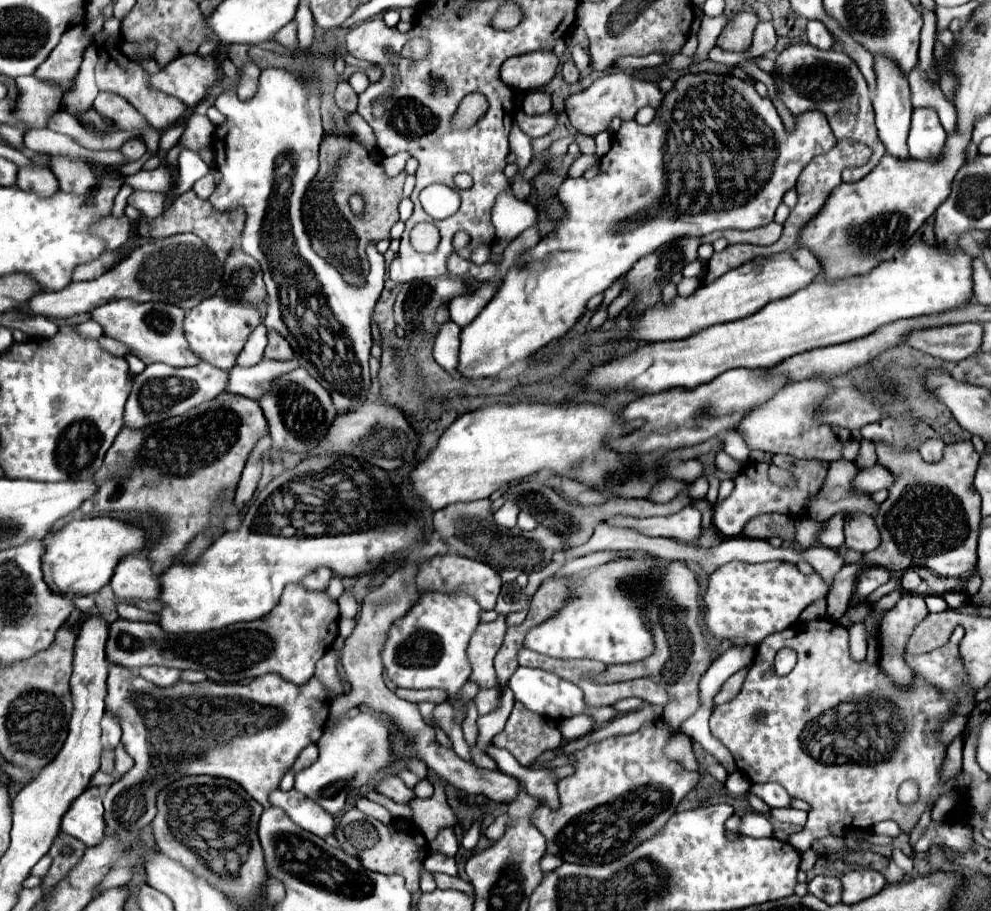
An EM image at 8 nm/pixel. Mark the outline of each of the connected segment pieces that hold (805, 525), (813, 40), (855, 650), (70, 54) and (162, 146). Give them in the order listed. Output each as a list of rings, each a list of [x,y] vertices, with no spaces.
[[[797,517],[795,519],[795,539],[803,547],[811,547],[815,543],[815,535],[823,525],[809,517]]]
[[[821,21],[807,23],[807,41],[821,51],[831,51],[835,47],[835,39],[831,37],[831,33],[827,31],[827,27]]]
[[[855,623],[851,629],[851,655],[855,657],[855,661],[863,661],[867,655],[867,641],[865,641],[865,625],[863,623]]]
[[[75,25],[67,29],[59,45],[49,55],[49,59],[35,71],[35,77],[59,83],[65,91],[69,91],[79,71],[85,49],[87,49],[87,39],[83,37],[83,27]]]
[[[180,123],[179,125],[172,125],[170,128],[163,131],[159,140],[159,151],[167,152],[174,147],[178,143],[184,130],[185,124]]]

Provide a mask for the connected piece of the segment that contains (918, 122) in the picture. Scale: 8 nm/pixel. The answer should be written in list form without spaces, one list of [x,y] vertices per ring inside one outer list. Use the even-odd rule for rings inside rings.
[[[913,109],[911,131],[907,139],[909,155],[915,159],[937,157],[945,145],[945,129],[933,109]]]

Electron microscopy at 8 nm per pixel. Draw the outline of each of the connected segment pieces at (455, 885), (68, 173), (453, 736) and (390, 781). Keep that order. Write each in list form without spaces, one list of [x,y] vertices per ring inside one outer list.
[[[435,873],[435,881],[437,881],[439,889],[457,889],[457,891],[463,891],[463,893],[473,893],[473,885],[469,885],[461,877],[451,877],[451,875],[443,875],[443,873]]]
[[[51,155],[49,169],[55,173],[63,191],[85,195],[97,185],[97,175],[87,161],[71,159],[65,155]]]
[[[443,701],[439,703],[434,710],[434,719],[438,726],[447,734],[447,737],[451,739],[451,745],[453,745],[453,751],[471,761],[471,755],[469,755],[469,745],[465,743],[463,739],[463,731],[461,731],[461,723],[455,723],[455,709],[451,707],[449,701]]]
[[[385,777],[385,779],[381,779],[381,783],[375,787],[375,791],[379,791],[379,793],[383,793],[383,795],[387,795],[393,801],[403,803],[403,805],[409,805],[415,799],[413,789],[405,787],[405,783],[399,777]]]

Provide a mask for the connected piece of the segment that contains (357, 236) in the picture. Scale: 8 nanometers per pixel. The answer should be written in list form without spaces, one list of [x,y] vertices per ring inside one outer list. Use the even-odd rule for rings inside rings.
[[[325,133],[325,139],[321,141],[321,153],[319,153],[319,173],[315,175],[315,183],[311,181],[309,189],[303,197],[303,223],[311,239],[311,247],[319,257],[325,257],[349,285],[363,285],[365,277],[369,273],[369,261],[365,255],[365,247],[369,241],[379,241],[389,237],[389,229],[393,223],[399,221],[397,205],[403,199],[403,183],[407,173],[401,171],[397,177],[387,177],[383,167],[369,157],[369,151],[357,141],[347,139],[349,133]],[[361,195],[365,201],[365,215],[355,217],[355,213],[349,207],[349,197]]]

